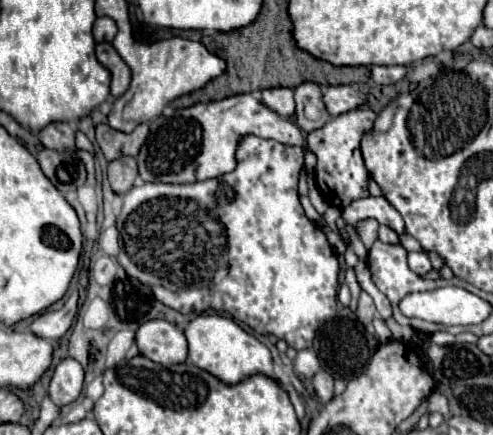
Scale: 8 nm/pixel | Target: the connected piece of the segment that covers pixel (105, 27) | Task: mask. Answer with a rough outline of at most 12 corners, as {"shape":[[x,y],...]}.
{"shape":[[111,18],[95,20],[93,36],[97,42],[111,42],[117,24]]}

